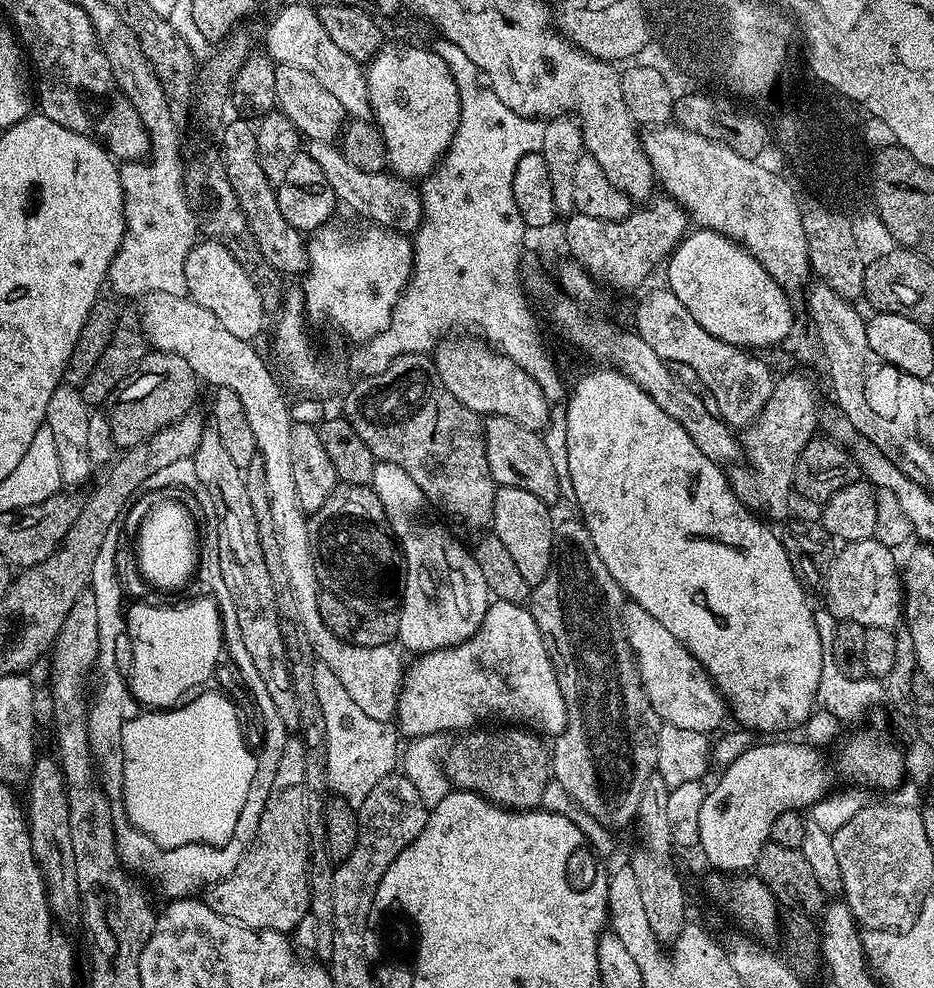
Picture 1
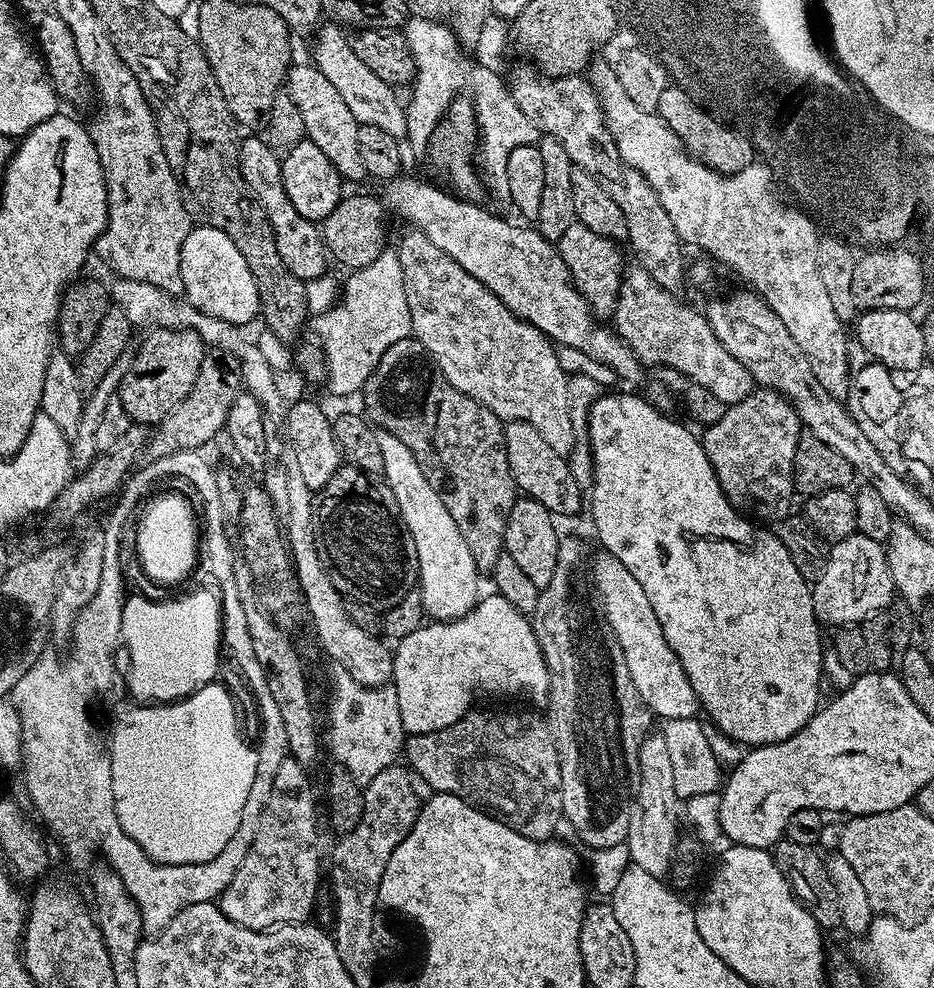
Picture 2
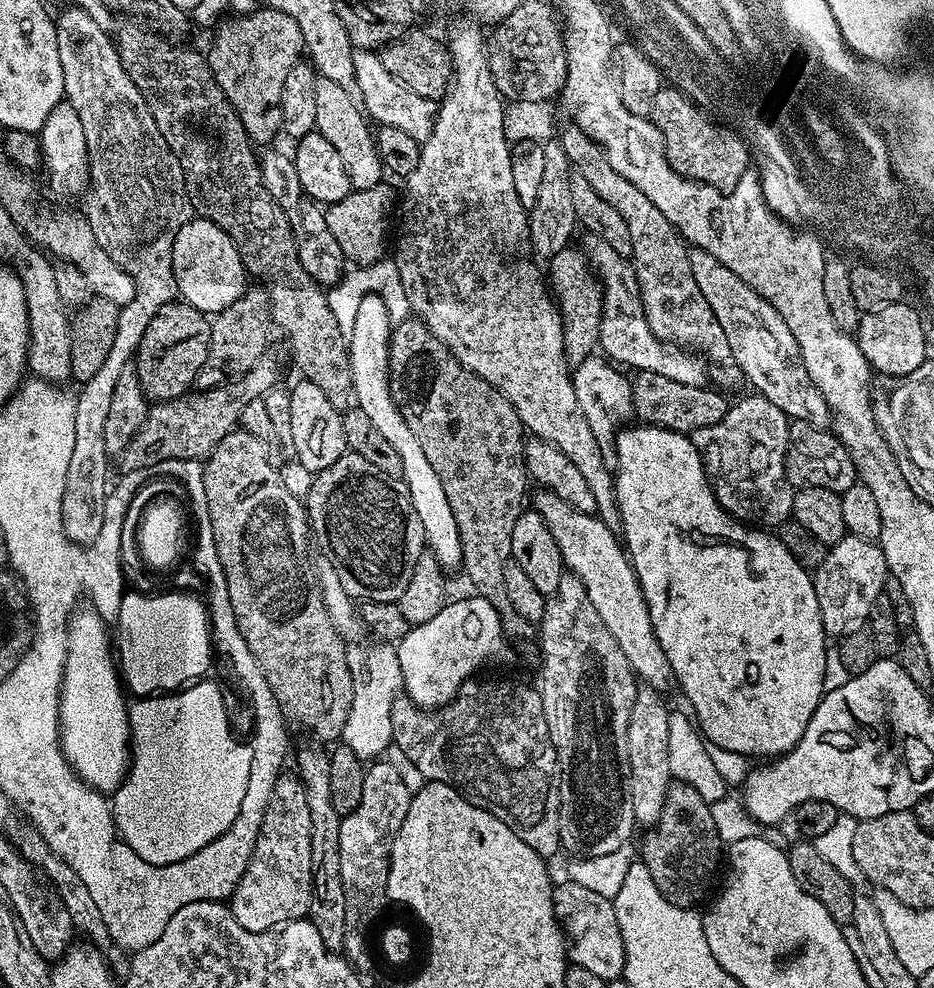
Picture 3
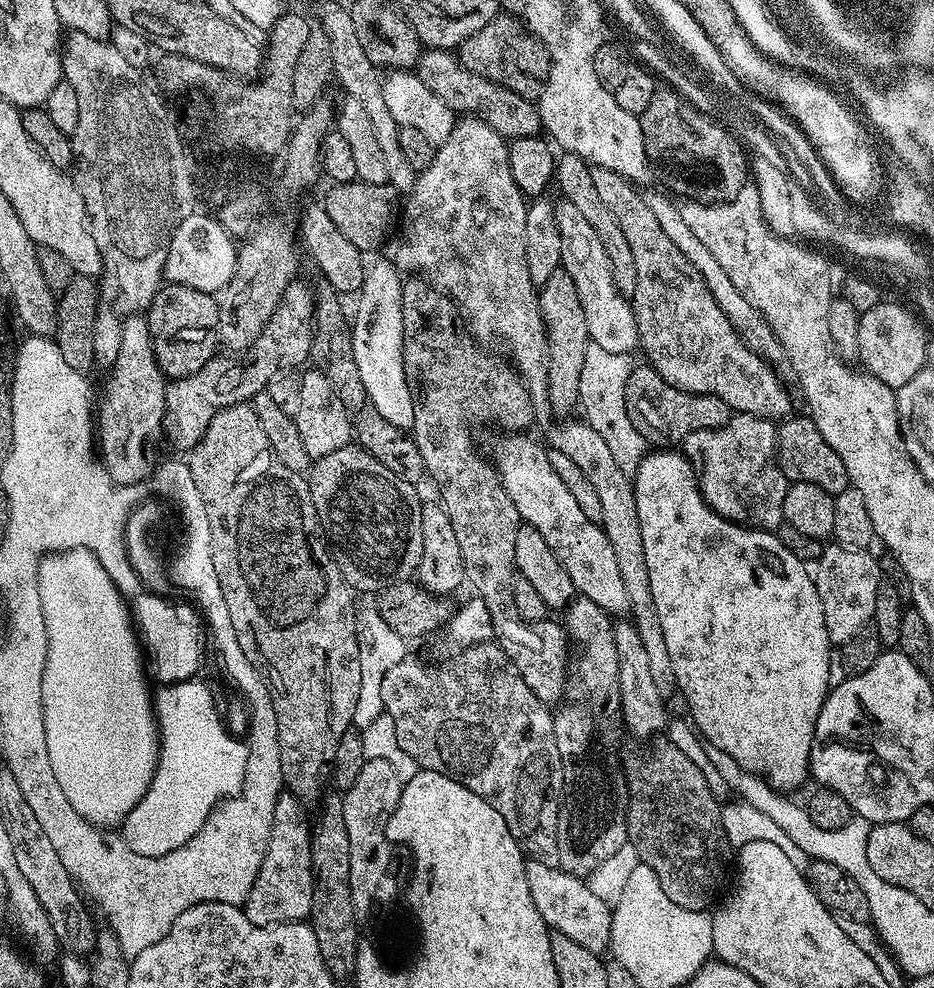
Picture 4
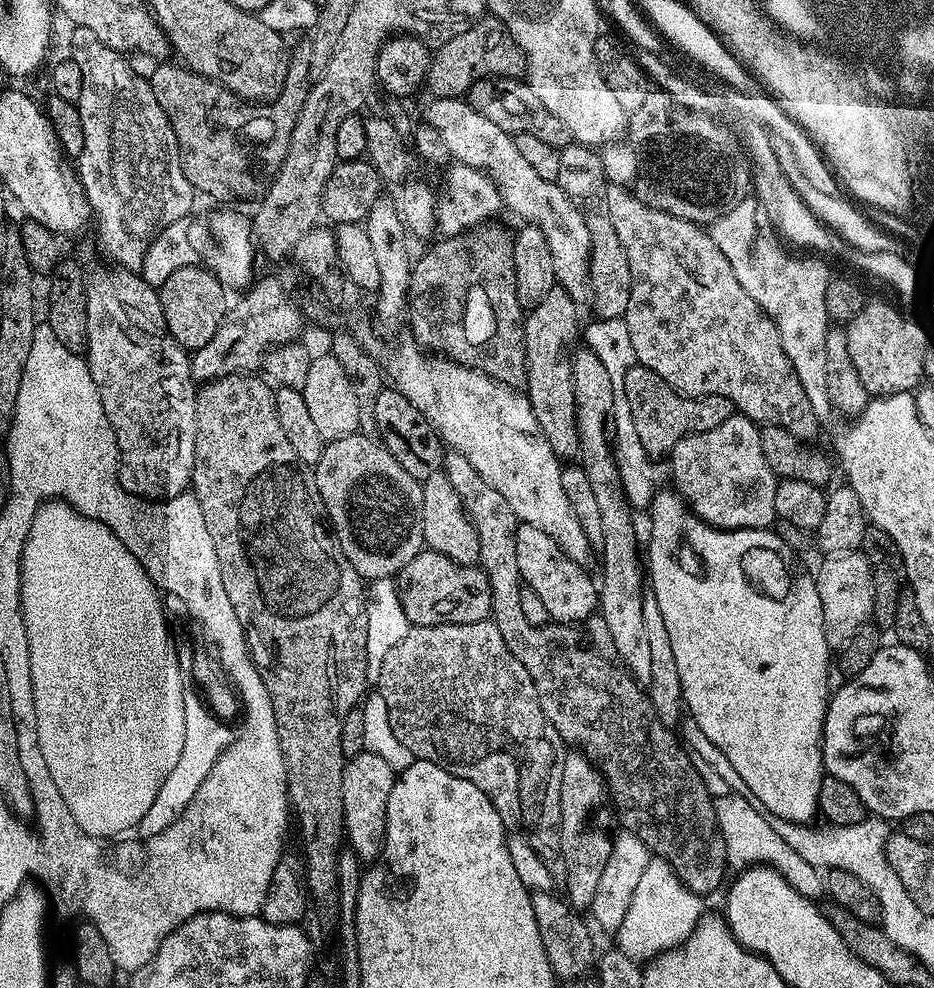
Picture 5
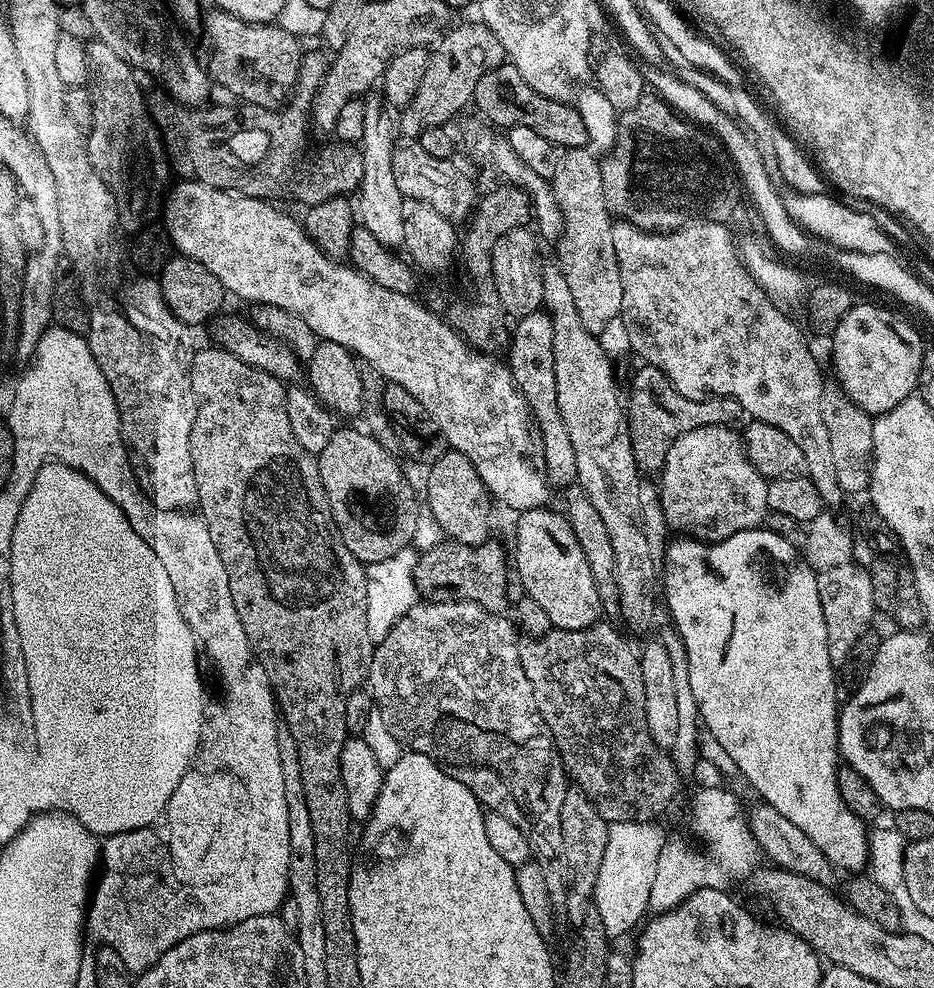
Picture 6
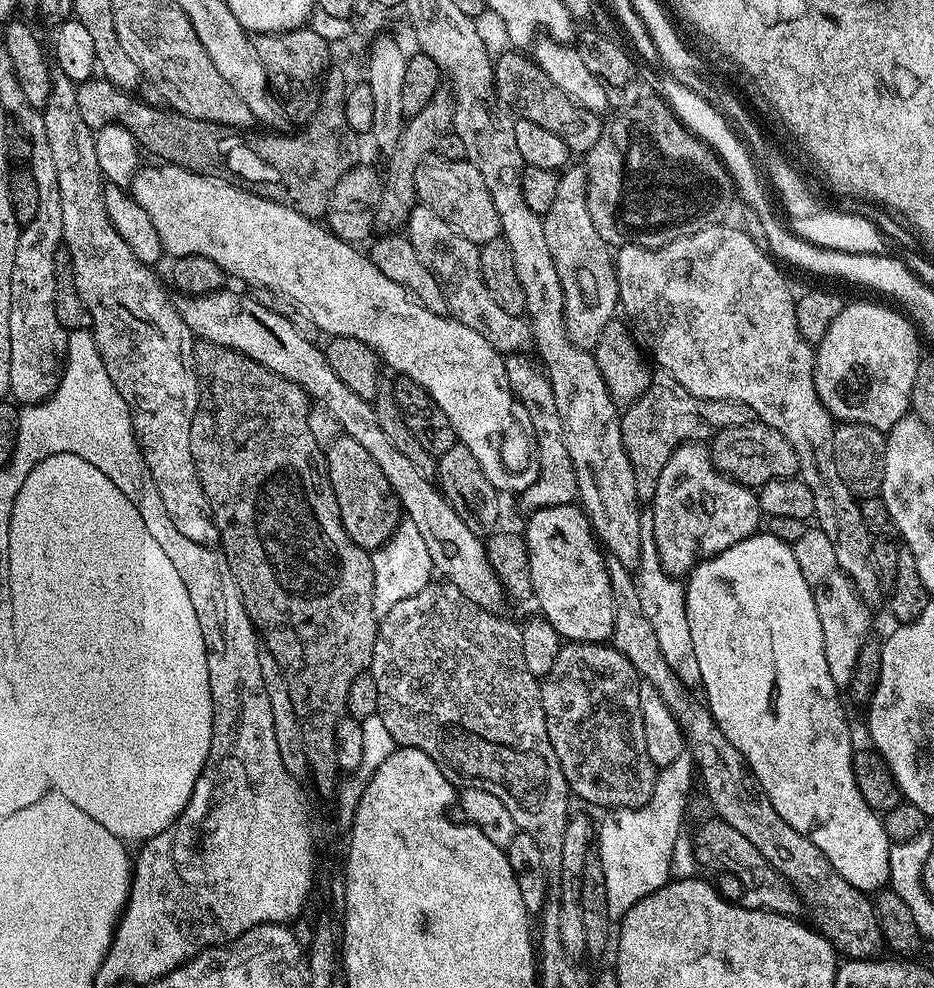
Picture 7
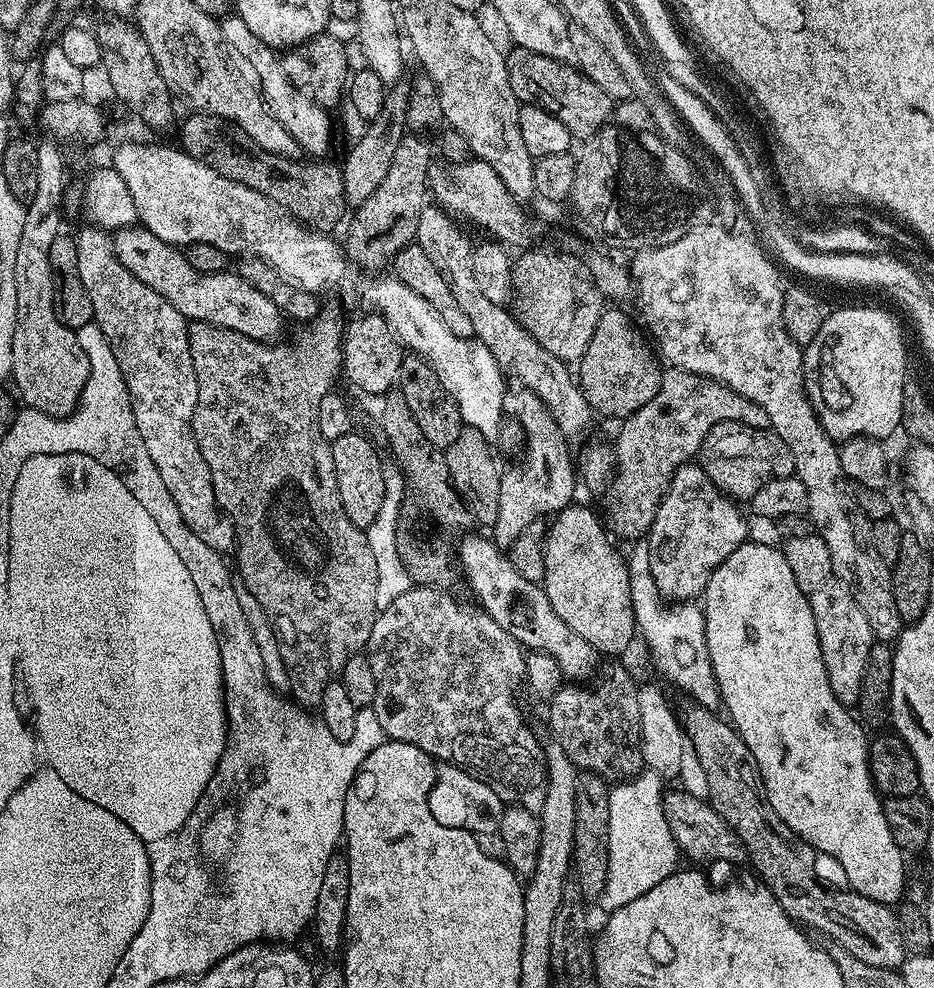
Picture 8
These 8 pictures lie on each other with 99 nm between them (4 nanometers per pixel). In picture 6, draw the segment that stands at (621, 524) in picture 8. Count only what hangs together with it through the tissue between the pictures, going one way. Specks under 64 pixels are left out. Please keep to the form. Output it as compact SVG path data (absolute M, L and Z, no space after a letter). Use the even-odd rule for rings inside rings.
M640 366L632 376L628 392L626 388L626 415L637 468L644 474L656 474L664 467L666 454L681 432L689 432L698 426L735 425L735 420L742 416L742 409L740 403L729 396L709 396L706 400L686 398L676 392L662 370Z

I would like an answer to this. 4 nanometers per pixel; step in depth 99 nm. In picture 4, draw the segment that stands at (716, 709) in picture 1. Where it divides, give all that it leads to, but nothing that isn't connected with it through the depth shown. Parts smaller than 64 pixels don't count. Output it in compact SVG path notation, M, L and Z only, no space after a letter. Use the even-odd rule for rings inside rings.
M524 434L505 436L508 437L493 446L490 459L496 465L502 486L506 494L510 494L510 502L514 502L514 510L518 510L521 521L546 538L546 546L554 550L579 595L590 598L590 602L609 614L627 613L626 586L622 586L622 574L618 570L618 561L614 559L614 546L610 546L610 538L606 538L599 523L582 514L582 506L578 506L574 494L566 490L566 482L554 474L548 448L536 440L527 440Z

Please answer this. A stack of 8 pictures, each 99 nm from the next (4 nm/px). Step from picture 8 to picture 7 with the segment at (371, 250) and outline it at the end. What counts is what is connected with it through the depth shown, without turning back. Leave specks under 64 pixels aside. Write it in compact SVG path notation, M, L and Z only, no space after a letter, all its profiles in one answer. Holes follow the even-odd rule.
M437 90L430 98L430 102L426 102L426 106L422 106L422 110L418 110L418 114L407 117L404 129L400 132L398 142L394 146L394 150L387 153L388 160L388 176L386 172L386 183L383 185L380 202L376 205L377 225L385 224L385 229L396 230L399 226L407 225L408 215L412 213L412 209L417 207L416 187L414 186L414 174L418 170L418 166L423 164L426 157L435 149L438 138L443 132L449 131L452 127L452 94L448 90Z

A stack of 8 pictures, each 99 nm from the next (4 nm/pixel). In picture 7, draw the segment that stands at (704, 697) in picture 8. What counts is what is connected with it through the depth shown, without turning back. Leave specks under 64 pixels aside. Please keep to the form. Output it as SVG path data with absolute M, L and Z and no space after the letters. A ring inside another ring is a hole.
M650 514L641 515L638 538L642 544L642 550L634 575L642 610L646 618L650 618L650 627L658 637L662 658L666 658L670 670L674 670L676 676L685 685L699 685L698 658L694 658L694 642L690 639L690 622L686 618L684 584L677 577L666 574L666 570L662 570L662 562L658 558L658 546L654 543L654 518Z

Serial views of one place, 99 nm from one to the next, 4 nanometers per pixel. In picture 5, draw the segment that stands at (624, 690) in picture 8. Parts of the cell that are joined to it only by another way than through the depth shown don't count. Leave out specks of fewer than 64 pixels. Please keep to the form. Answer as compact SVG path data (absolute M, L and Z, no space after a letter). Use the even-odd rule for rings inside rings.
M449 451L443 457L442 471L450 486L454 486L464 513L468 515L476 531L480 547L478 566L490 582L490 619L498 626L498 630L502 630L502 638L508 643L508 649L512 651L514 658L518 658L518 662L526 666L526 674L530 674L530 682L534 682L542 714L546 714L550 726L558 730L565 745L571 746L577 752L583 752L599 768L604 781L608 783L608 795L618 813L618 824L621 824L619 827L626 832L635 832L643 839L649 853L666 861L686 888L701 898L707 897L707 892L712 892L720 883L725 883L724 871L729 871L730 865L726 854L726 838L722 838L722 830L718 826L714 797L706 790L706 782L702 782L697 761L690 755L681 737L657 718L647 695L642 694L641 689L630 679L611 644L610 630L601 626L599 615L587 616L579 624L549 622L543 628L536 628L522 618L522 581L516 553L518 521L514 510L510 510L506 498L502 498L498 490L491 488L480 477L478 470L474 470L474 466L470 466L470 462L466 462L466 458L459 456L457 452Z

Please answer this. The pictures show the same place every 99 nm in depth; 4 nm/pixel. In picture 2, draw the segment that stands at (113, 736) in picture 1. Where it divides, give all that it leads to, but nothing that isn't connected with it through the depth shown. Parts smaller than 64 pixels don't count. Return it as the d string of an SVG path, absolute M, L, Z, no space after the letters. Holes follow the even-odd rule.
M104 580L104 592L98 592L72 627L68 661L60 663L50 652L44 653L35 666L22 674L18 686L11 690L10 700L16 705L22 722L22 784L27 789L35 814L56 831L70 859L84 860L97 848L104 855L101 856L103 863L116 871L130 898L134 898L142 914L145 933L155 934L161 932L179 912L186 910L186 906L213 903L230 885L230 880L250 850L260 812L274 783L274 774L289 754L286 729L278 705L270 694L262 662L254 658L254 652L239 656L237 660L244 660L239 671L248 679L256 695L260 720L264 723L258 743L256 781L245 804L244 817L237 833L212 861L194 865L162 865L152 861L118 822L114 794L111 792L111 758L105 743L97 741L98 732L87 711L96 698L111 688L116 676L116 652L122 646L124 590L125 580Z

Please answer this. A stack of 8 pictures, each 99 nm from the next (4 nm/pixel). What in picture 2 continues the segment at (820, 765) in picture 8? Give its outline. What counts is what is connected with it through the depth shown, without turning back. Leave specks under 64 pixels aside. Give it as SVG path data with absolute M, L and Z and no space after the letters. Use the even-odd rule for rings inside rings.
M620 391L600 395L588 409L586 421L588 440L592 443L592 464L596 467L592 472L592 520L596 523L599 547L618 558L618 562L622 562L622 566L626 566L626 570L630 570L630 574L634 574L634 578L642 582L642 590L646 590L646 598L650 598L650 606L654 606L654 614L662 626L662 634L666 642L670 642L670 650L678 654L682 670L686 670L686 678L690 678L690 686L694 686L699 707L708 715L707 719L722 734L745 746L767 746L782 742L802 731L822 704L820 676L822 680L826 648L825 645L820 645L822 625L814 614L810 584L799 574L790 554L786 554L786 546L782 546L775 531L745 518L728 501L714 474L714 466L710 466L710 458L706 458L704 445L698 439L697 433L695 436L690 429L683 428L676 420L671 420L671 415L659 412L643 395L631 396L628 392Z

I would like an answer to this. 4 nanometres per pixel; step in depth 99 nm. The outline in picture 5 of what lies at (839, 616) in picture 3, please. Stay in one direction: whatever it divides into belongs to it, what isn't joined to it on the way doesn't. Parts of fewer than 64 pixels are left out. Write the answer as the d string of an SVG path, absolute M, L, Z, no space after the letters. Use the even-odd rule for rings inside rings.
M860 550L855 552L829 552L823 557L820 569L814 572L818 598L822 598L822 618L824 633L829 649L838 650L858 626L872 620L874 606L873 565Z

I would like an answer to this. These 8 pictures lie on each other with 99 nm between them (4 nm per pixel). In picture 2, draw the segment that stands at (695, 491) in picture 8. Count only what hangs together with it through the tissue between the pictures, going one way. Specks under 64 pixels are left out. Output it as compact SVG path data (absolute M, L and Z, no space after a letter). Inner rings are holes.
M757 387L742 402L727 405L722 418L703 432L706 458L710 458L710 466L714 466L714 474L736 511L764 526L787 519L793 511L794 450L798 450L802 435L791 401L769 388Z

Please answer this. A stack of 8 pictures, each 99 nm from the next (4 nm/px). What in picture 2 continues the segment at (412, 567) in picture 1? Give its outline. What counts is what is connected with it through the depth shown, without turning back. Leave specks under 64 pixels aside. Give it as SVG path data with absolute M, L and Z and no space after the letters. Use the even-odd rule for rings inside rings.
M386 431L379 433L378 446L382 446L383 483L390 486L404 529L410 538L414 538L420 604L433 621L462 618L476 605L476 583L482 579L474 554L470 554L470 546L466 546L462 530L458 530L454 518L450 518L450 510L442 506L442 498L434 486L430 486L426 474L422 474L422 466L418 466L414 454L410 454L410 446Z

